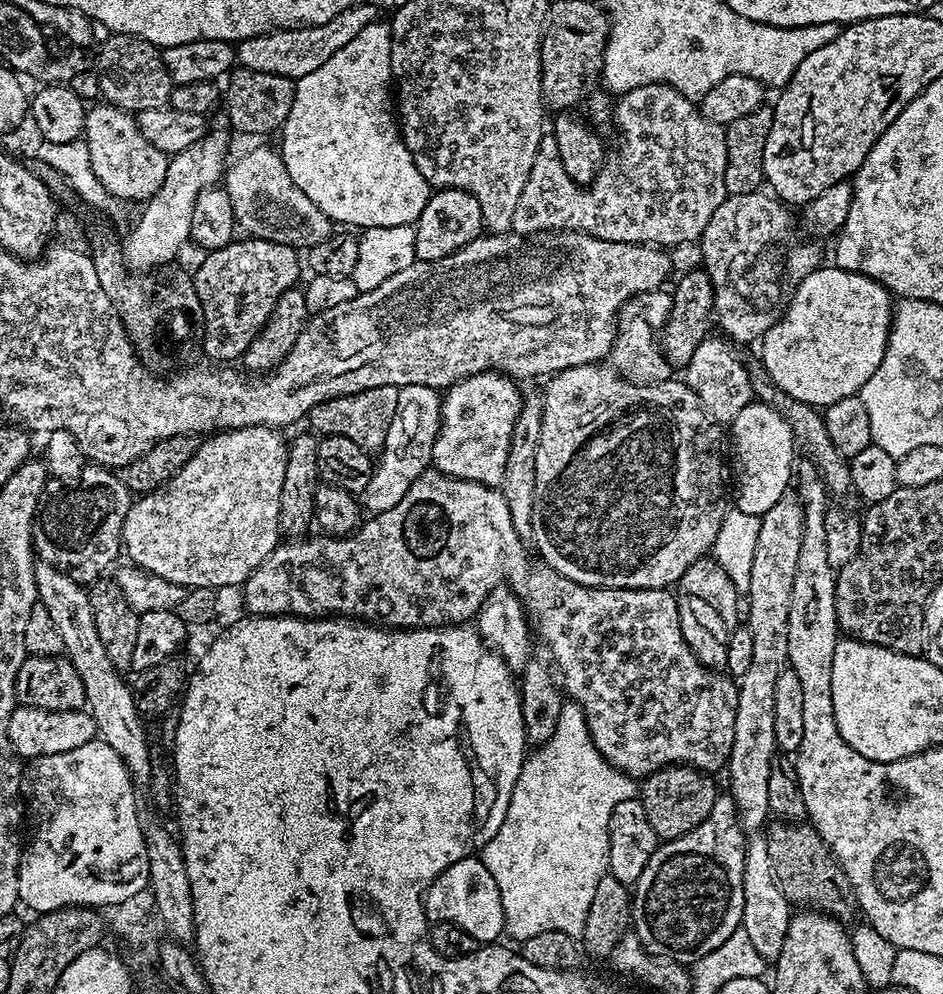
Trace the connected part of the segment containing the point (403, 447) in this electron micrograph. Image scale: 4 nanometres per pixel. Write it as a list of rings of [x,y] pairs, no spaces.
[[[408,384],[400,389],[400,406],[383,437],[384,453],[378,456],[378,471],[362,493],[362,504],[369,513],[375,514],[398,506],[398,502],[410,490],[410,486],[430,466],[434,442],[440,437],[442,427],[442,396],[430,386]]]

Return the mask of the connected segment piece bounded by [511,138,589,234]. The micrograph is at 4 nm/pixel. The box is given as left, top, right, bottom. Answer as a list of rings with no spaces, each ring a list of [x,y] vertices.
[[[552,138],[540,142],[540,149],[534,158],[534,166],[530,176],[526,178],[522,194],[515,197],[516,209],[512,212],[511,231],[516,234],[531,234],[534,232],[555,232],[567,229],[575,220],[587,217],[587,194],[581,185],[570,186],[571,180],[566,180],[566,186],[560,186],[560,178],[564,178],[566,169],[559,157],[559,151]]]

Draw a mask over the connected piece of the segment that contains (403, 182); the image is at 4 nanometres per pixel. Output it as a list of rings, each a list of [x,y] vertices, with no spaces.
[[[377,22],[371,24],[362,34],[358,34],[358,38],[350,38],[350,42],[346,42],[346,46],[342,46],[342,50],[338,50],[338,54],[326,58],[326,62],[322,62],[322,66],[318,66],[318,70],[299,77],[295,81],[295,86],[296,93],[291,101],[290,114],[282,129],[282,137],[284,136],[282,155],[284,165],[288,167],[288,174],[292,181],[309,196],[312,203],[323,215],[325,212],[332,220],[356,220],[357,229],[402,226],[403,224],[415,225],[422,210],[426,210],[428,205],[430,185],[425,176],[418,170],[412,152],[404,145],[402,128],[398,123],[397,113],[394,111],[394,29],[391,23]]]

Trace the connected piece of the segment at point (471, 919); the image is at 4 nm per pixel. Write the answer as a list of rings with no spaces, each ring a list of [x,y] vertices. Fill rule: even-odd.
[[[475,855],[446,866],[446,870],[432,880],[424,898],[424,910],[429,917],[448,920],[466,930],[466,934],[470,934],[480,946],[497,943],[501,939],[499,936],[505,935],[502,894],[498,890],[498,882],[494,882],[494,874],[486,870],[483,859]]]

